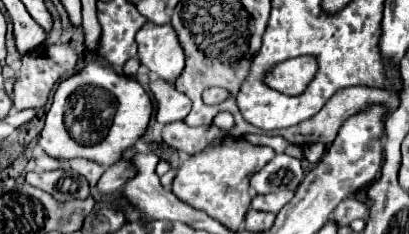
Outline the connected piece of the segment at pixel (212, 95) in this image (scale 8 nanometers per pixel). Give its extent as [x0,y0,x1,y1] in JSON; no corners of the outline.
[204,88,228,104]

